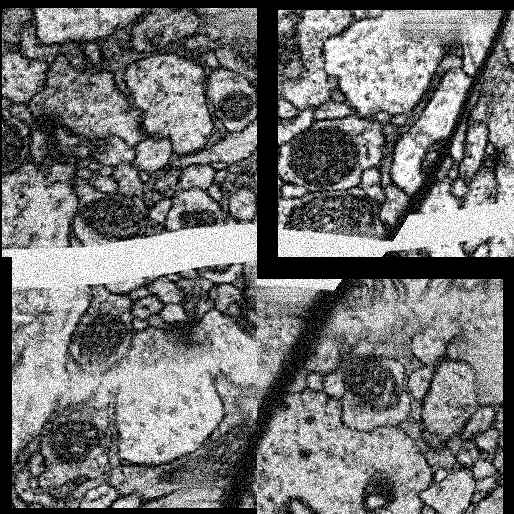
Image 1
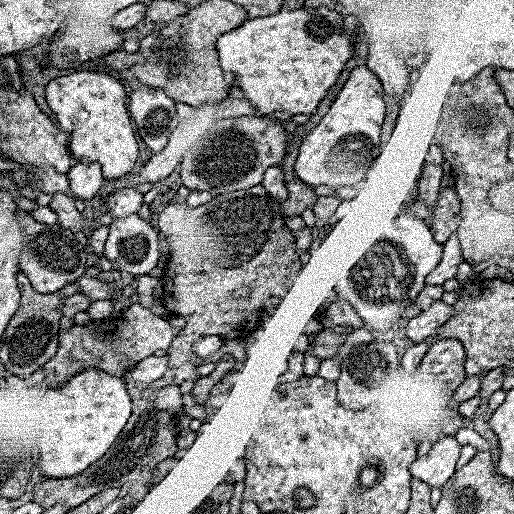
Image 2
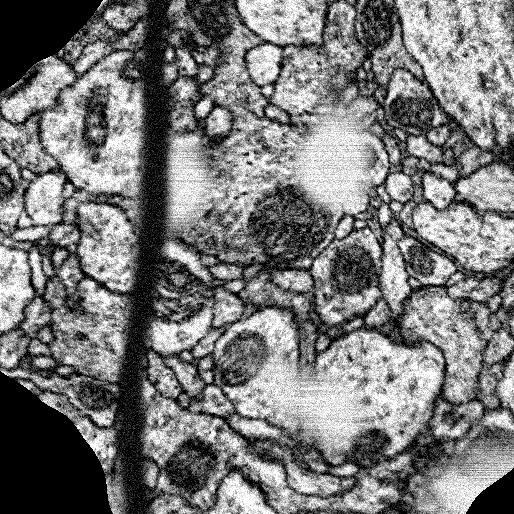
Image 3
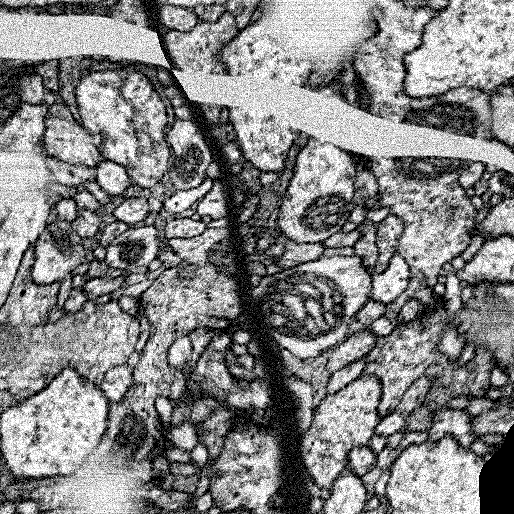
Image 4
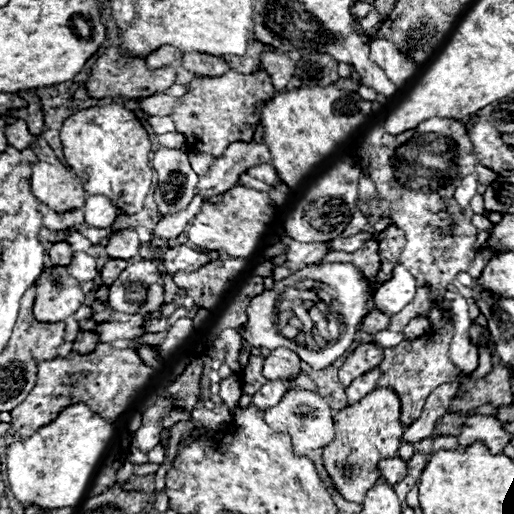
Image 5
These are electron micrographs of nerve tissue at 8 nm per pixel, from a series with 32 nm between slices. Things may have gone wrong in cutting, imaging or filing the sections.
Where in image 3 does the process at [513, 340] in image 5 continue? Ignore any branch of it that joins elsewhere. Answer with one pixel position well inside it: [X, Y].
[98, 401]

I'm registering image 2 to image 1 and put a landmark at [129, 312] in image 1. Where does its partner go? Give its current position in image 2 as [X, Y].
[56, 312]

